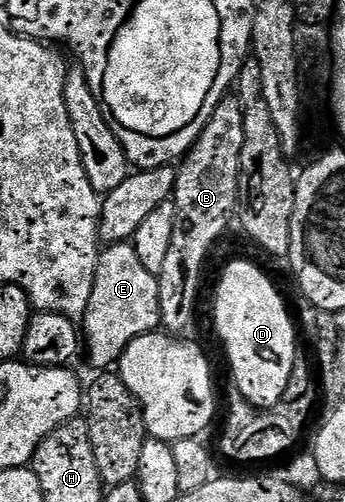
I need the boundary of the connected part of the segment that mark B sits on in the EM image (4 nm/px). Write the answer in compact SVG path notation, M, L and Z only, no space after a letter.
M227 94L220 106L212 114L208 126L200 134L184 159L177 165L178 177L174 183L174 209L176 209L176 226L172 226L172 243L168 246L168 255L164 258L164 270L158 276L160 290L161 327L170 334L182 334L194 320L194 307L198 304L198 287L202 284L202 267L206 264L206 255L214 248L214 243L226 232L230 224L230 215L235 215L239 207L238 179L241 176L241 151L244 148L245 111L237 95Z

